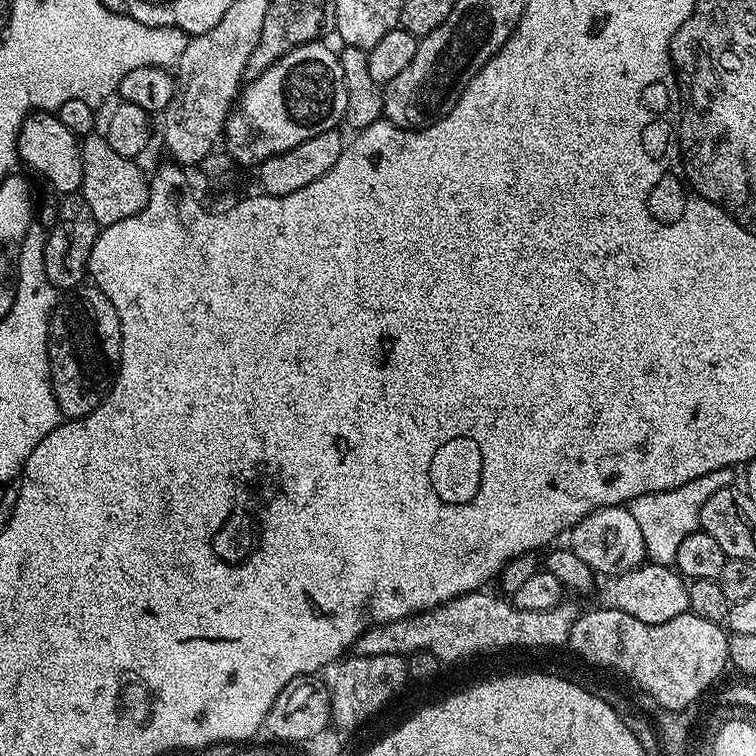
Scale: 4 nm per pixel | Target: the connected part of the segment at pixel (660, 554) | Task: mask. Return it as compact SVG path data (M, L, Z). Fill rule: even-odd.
M732 468L714 470L710 474L702 474L702 478L694 478L694 482L686 482L686 486L646 494L632 501L630 511L634 514L634 522L638 522L639 532L642 534L644 555L651 563L675 565L679 544L686 539L686 534L700 528L702 506L706 506L708 499L718 494L718 490L733 487L732 474Z

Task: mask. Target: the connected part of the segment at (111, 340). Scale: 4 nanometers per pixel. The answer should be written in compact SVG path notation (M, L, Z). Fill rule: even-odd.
M85 282L65 296L68 297L59 301L52 325L48 327L48 365L61 417L79 418L89 416L112 389L120 366L120 319L118 310L114 310L114 302L110 302L110 298L106 298L106 294L91 283Z

